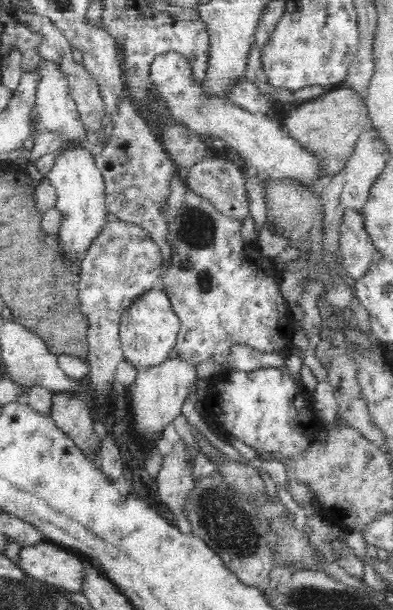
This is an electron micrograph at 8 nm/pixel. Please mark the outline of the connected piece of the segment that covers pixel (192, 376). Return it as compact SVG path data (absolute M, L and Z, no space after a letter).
M173 351L163 363L139 372L134 383L131 408L134 428L141 442L147 443L149 440L156 442L173 420L182 418L181 407L185 404L185 400L199 392L197 366L198 364L184 360L180 354Z

